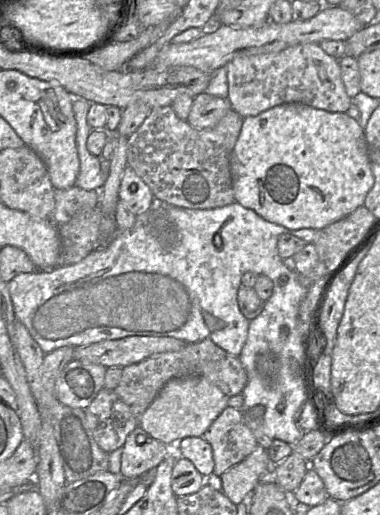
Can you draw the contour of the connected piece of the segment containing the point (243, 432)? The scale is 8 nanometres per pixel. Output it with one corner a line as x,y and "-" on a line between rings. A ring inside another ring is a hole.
230,406
222,411
202,437
212,447
213,474
217,476
243,461
258,446
242,412

